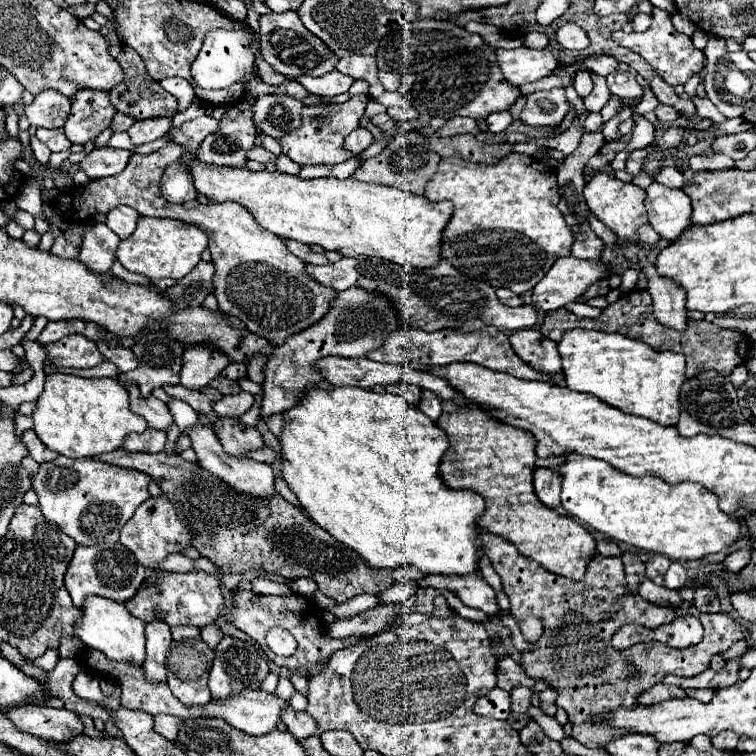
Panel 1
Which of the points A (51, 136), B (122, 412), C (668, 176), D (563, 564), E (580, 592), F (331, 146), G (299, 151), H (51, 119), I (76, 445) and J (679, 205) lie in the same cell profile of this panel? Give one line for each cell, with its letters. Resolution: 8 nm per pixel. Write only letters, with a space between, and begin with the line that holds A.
A
B I
C
D
E
F G
H
J

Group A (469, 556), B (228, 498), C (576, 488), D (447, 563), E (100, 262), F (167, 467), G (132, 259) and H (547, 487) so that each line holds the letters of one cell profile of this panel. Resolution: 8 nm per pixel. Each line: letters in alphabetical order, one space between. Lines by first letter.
A D
B F
C
E
G
H

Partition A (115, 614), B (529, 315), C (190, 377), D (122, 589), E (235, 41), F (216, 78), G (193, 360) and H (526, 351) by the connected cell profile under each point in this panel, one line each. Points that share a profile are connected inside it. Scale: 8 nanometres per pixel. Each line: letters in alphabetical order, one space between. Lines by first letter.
A
B
C G
D
E F
H

